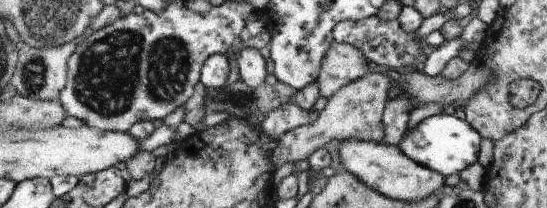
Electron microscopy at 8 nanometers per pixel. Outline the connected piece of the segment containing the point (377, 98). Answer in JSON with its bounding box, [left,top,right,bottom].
[271,72,392,168]

